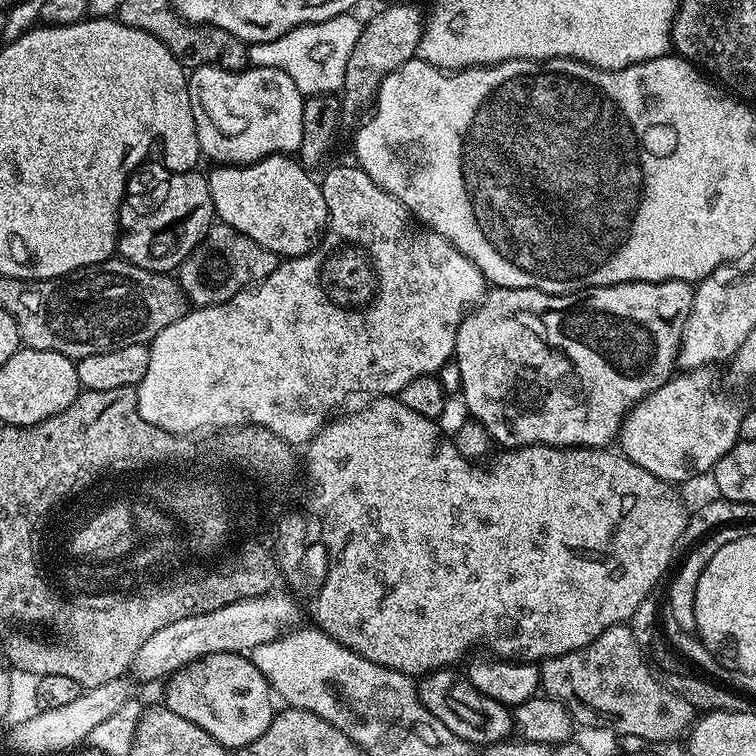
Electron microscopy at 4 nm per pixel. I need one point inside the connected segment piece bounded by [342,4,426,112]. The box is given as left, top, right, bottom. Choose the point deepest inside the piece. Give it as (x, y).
(389, 38)

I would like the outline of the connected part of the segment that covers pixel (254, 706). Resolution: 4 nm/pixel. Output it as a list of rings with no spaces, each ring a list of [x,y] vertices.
[[[239,652],[203,656],[168,683],[166,707],[178,714],[178,718],[186,718],[186,722],[194,722],[194,726],[206,730],[206,734],[225,749],[246,747],[254,738],[266,734],[266,726],[272,721],[274,693],[268,679],[252,665],[247,655]]]

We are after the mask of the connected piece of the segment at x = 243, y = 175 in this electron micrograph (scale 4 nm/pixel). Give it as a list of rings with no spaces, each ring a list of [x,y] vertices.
[[[291,155],[261,156],[247,166],[226,164],[213,167],[213,172],[207,173],[210,198],[219,223],[230,225],[234,230],[246,234],[246,238],[254,238],[258,246],[266,246],[266,250],[275,252],[280,258],[304,256],[311,252],[328,227],[328,207],[317,177],[315,180],[312,177],[315,175],[302,167],[299,159],[292,157],[291,160],[288,156]]]

